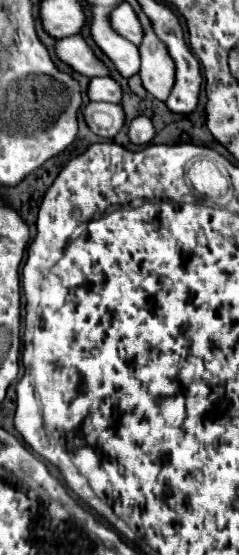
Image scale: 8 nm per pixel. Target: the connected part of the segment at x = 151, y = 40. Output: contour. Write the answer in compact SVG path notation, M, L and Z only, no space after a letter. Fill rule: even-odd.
M142 19L142 25L144 25L144 41L140 45L142 85L156 99L166 101L176 83L176 63L170 57L164 41L160 41L158 35L154 33L152 21Z

